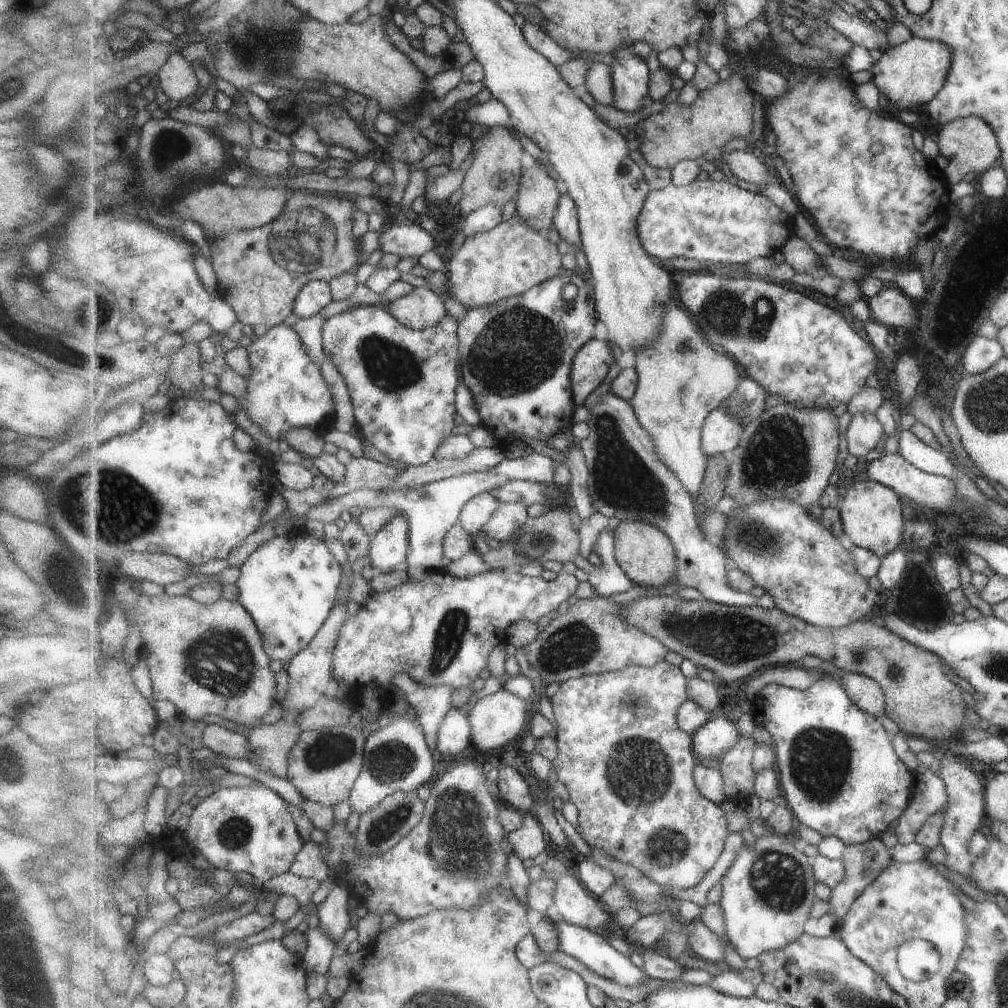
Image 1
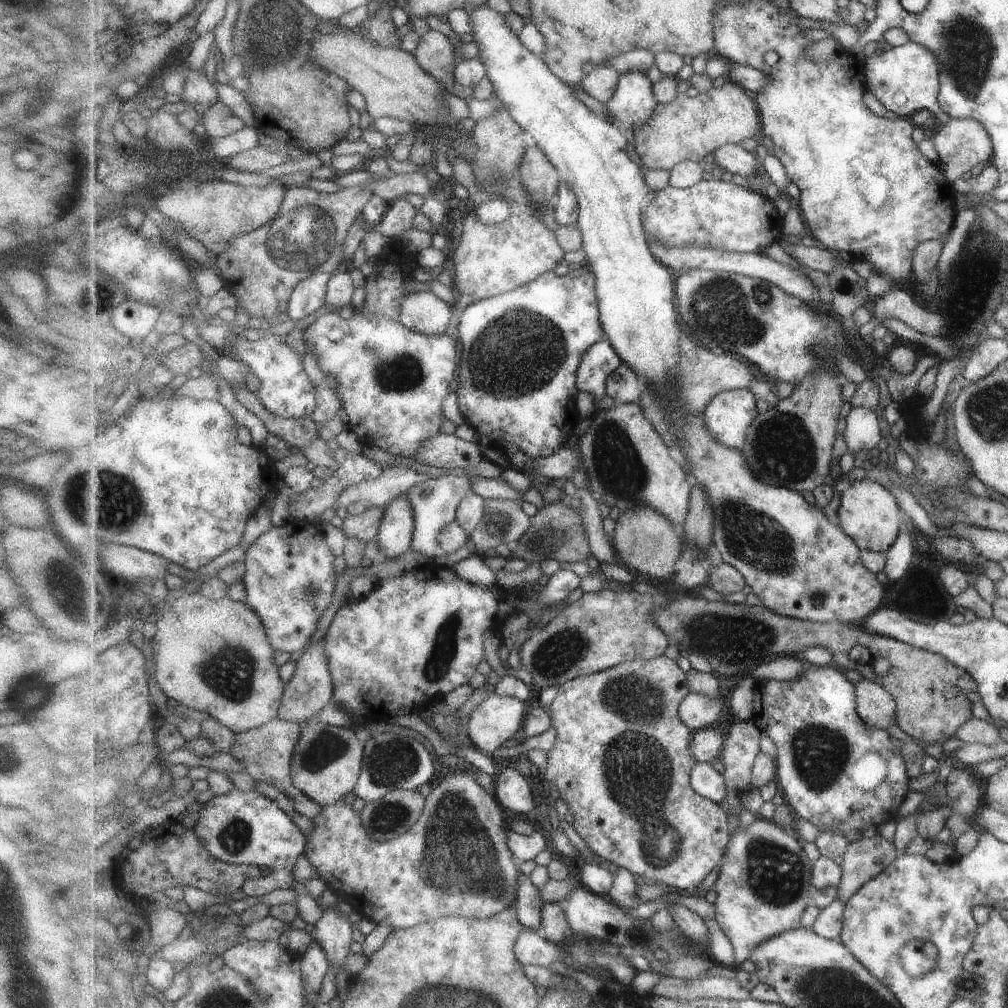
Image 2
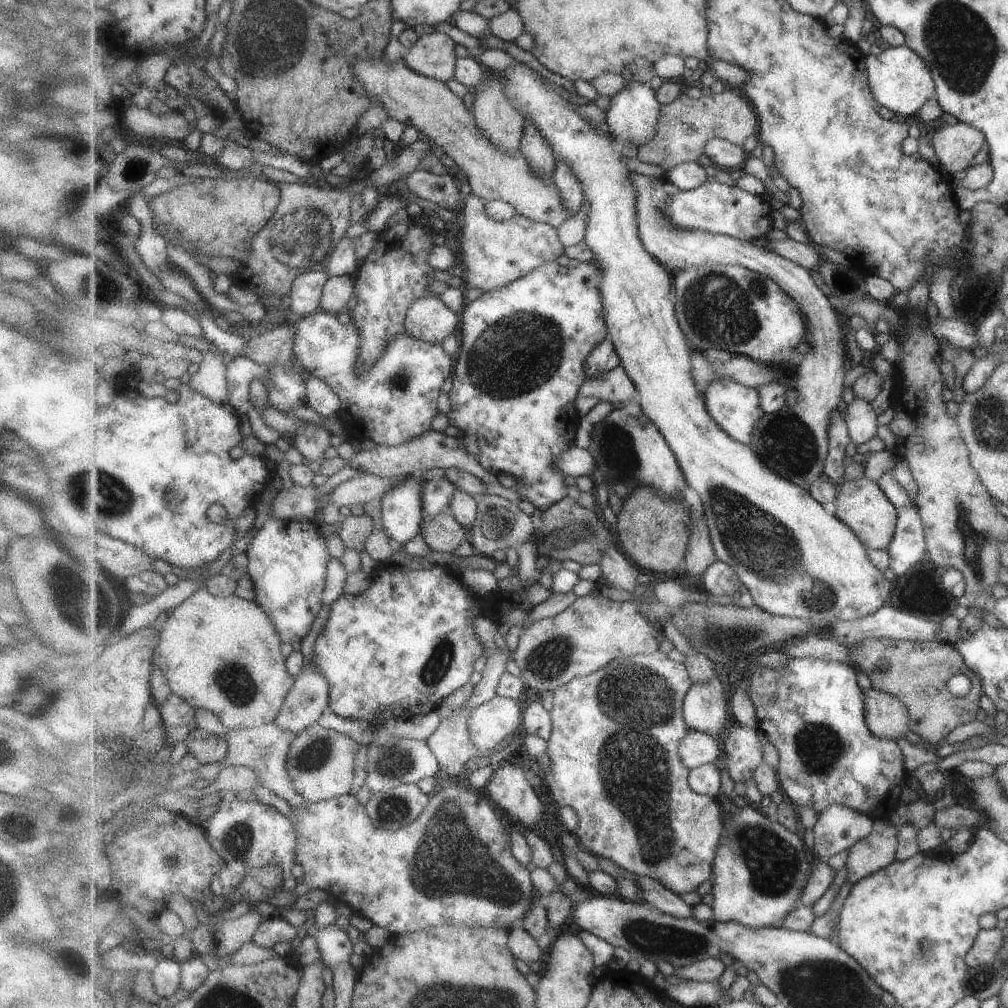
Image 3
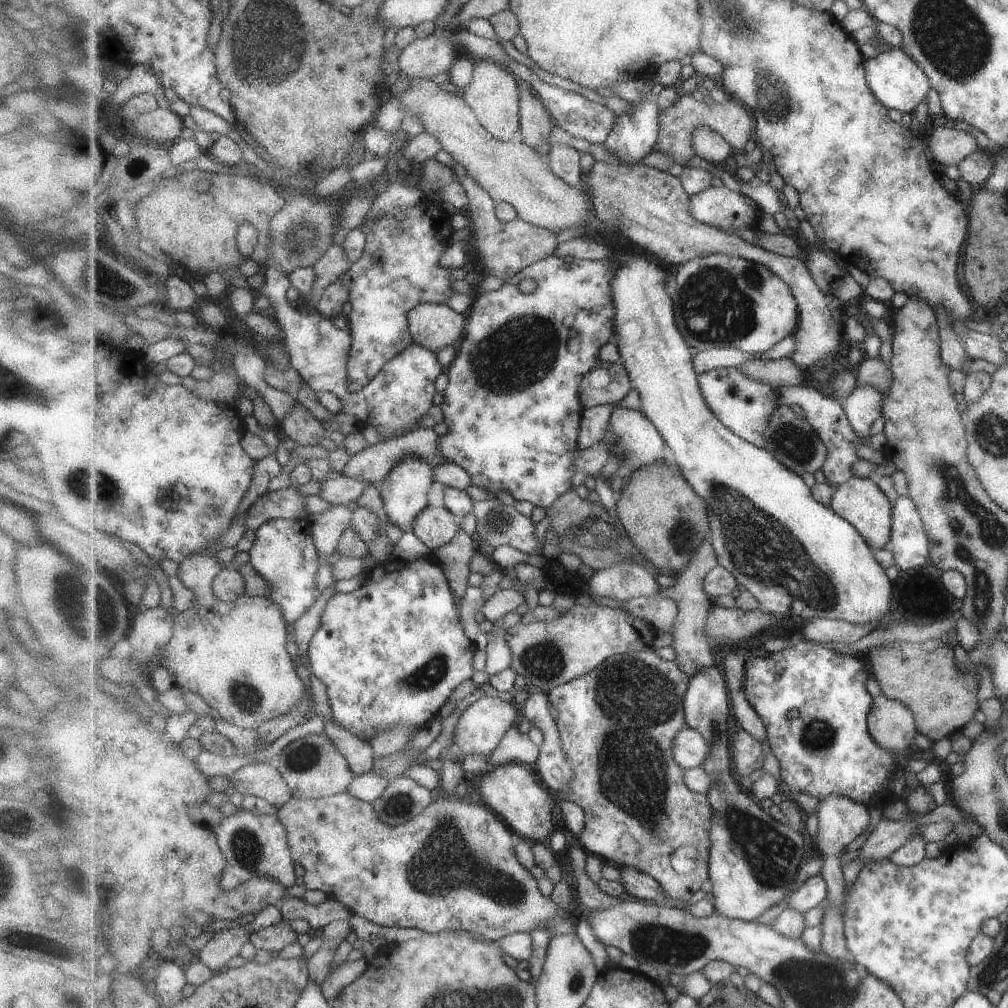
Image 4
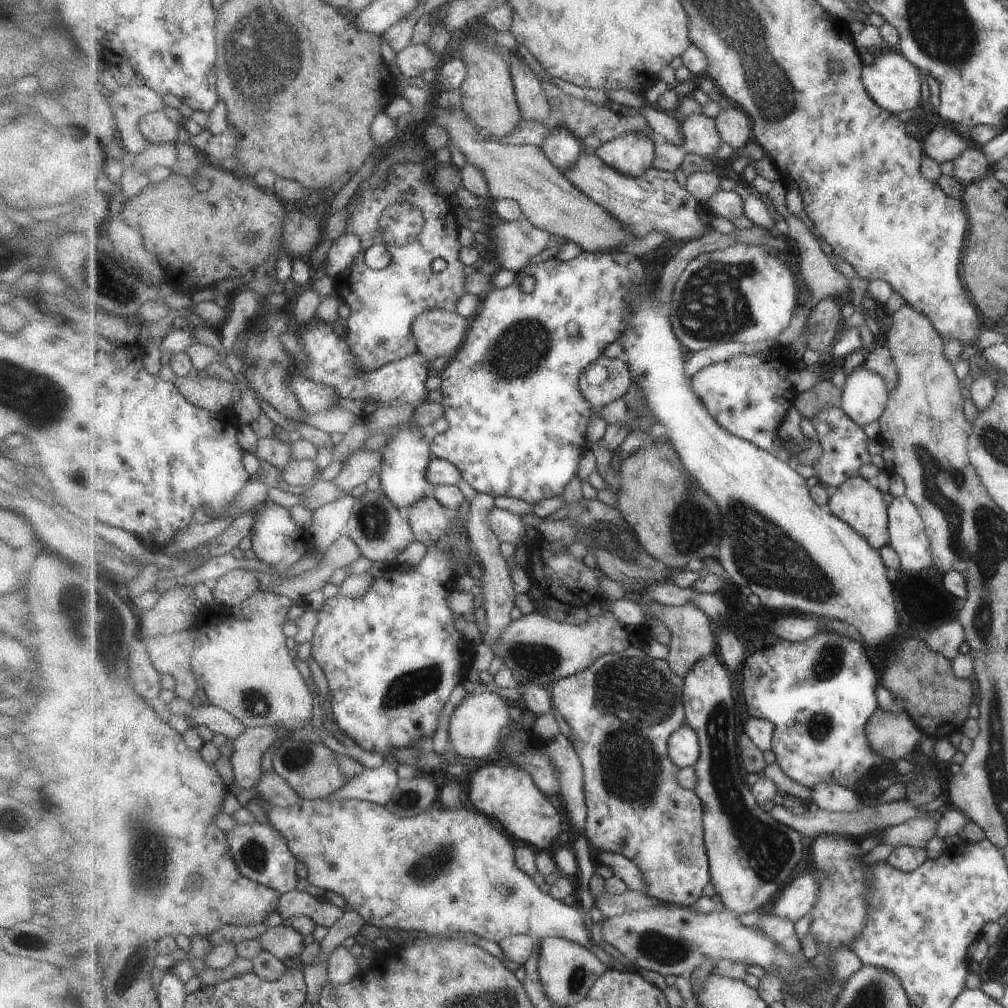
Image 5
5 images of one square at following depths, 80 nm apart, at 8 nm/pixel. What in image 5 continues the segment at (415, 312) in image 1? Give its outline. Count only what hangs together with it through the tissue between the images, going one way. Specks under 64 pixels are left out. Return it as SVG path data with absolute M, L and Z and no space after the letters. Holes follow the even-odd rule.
M433 309L420 315L414 323L414 335L421 353L427 363L440 356L448 361L455 358L463 348L471 324L457 311Z

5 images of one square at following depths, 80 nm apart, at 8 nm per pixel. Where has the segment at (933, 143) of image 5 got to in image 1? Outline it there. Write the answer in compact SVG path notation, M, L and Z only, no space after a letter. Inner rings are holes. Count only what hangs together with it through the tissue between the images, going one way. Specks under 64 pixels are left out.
M975 115L945 123L938 134L937 144L939 153L949 160L943 172L950 183L963 180L963 176L971 172L977 176L981 175L999 158L1000 148L996 141L995 131L989 123Z

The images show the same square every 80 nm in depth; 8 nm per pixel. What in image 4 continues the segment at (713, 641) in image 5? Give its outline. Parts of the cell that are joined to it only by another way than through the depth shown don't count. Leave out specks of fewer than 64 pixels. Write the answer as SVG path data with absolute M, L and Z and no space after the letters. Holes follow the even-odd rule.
M711 540L703 541L700 547L693 553L690 563L684 570L675 576L675 584L662 590L666 597L676 601L677 613L672 624L672 637L674 638L673 648L676 650L674 661L692 677L694 674L701 672L708 666L715 664L714 646L707 634L707 623L710 607L714 602L705 592L704 578L717 565L719 565L718 556L716 555Z

